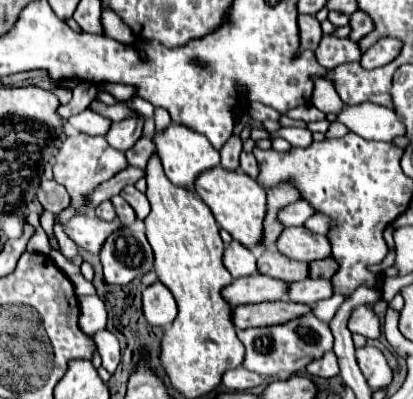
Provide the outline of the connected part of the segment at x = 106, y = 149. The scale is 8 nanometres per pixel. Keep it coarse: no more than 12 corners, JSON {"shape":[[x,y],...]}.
{"shape":[[69,137],[57,153],[55,181],[71,207],[127,167],[103,137]]}

